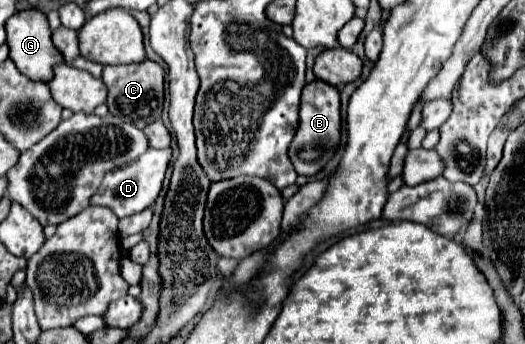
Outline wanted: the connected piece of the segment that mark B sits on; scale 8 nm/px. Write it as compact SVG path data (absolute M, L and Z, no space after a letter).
M313 80L305 84L299 108L299 126L289 146L289 160L299 176L317 174L335 154L341 138L341 112L339 112L339 90L323 80Z

